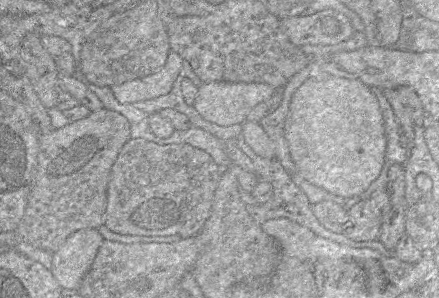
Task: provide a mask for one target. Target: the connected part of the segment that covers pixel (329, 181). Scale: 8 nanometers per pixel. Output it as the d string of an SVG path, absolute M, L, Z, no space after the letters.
M318 74L293 93L284 135L291 157L306 181L350 198L365 192L382 171L387 147L384 123L373 88L357 79Z

